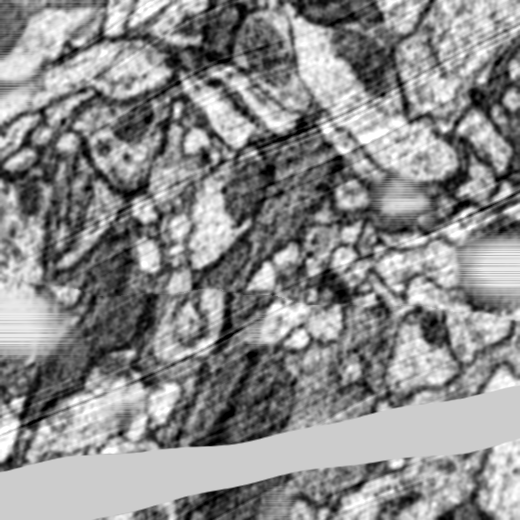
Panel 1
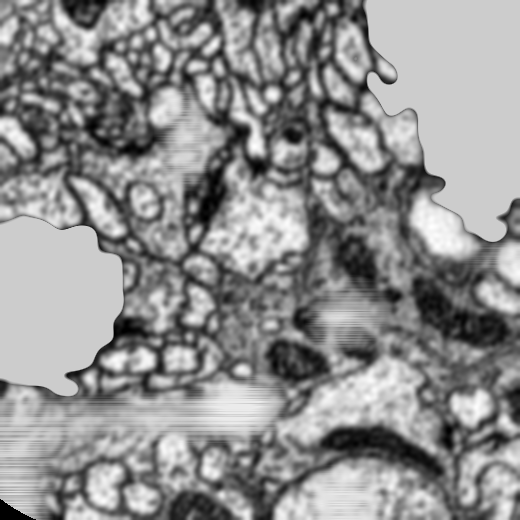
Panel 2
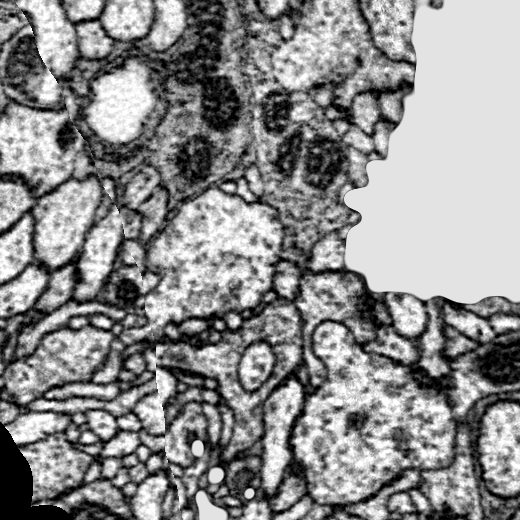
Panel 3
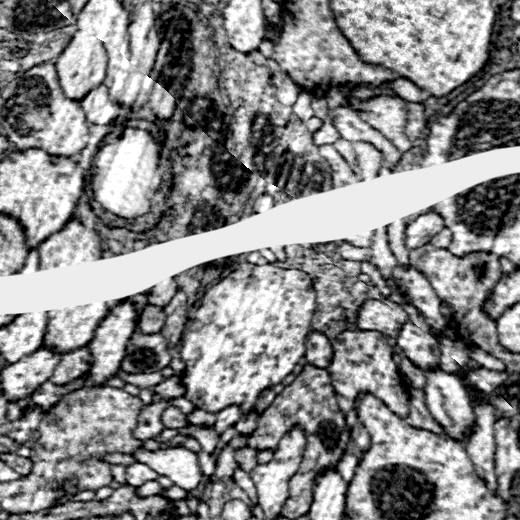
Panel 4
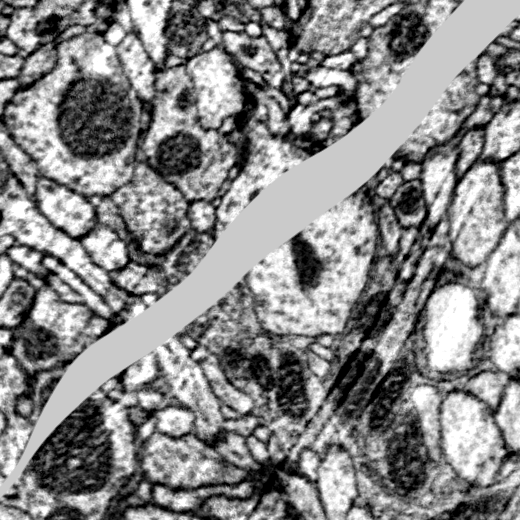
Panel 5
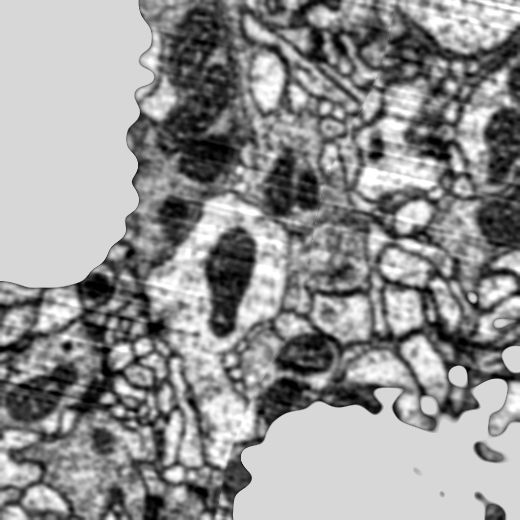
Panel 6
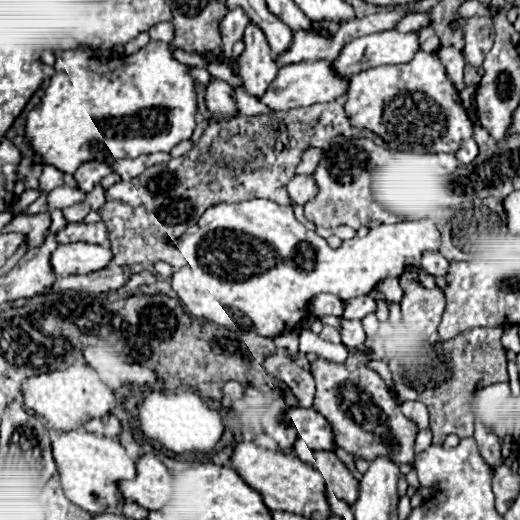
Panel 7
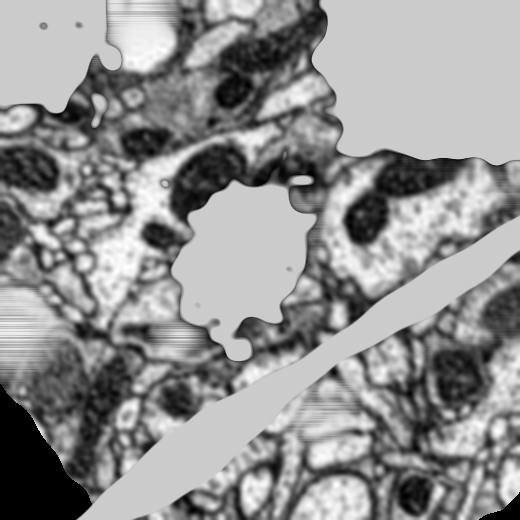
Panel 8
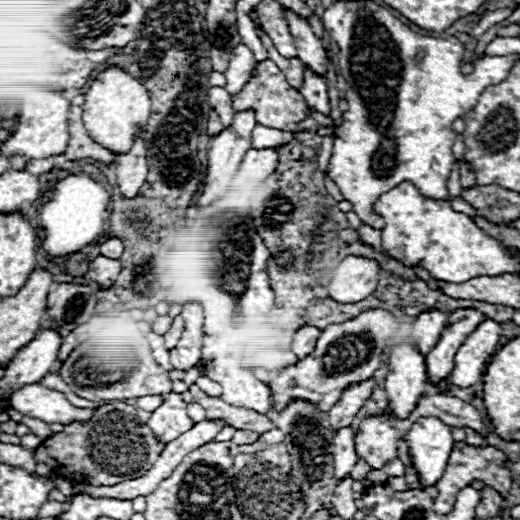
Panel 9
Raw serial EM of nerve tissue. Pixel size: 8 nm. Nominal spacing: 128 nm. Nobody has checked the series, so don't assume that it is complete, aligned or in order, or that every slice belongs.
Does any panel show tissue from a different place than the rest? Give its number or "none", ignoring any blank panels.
1

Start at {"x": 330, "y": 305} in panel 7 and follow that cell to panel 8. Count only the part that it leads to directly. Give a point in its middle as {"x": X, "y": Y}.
{"x": 119, "y": 199}

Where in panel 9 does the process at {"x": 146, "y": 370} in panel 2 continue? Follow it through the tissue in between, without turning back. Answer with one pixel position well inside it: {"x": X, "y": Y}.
{"x": 431, "y": 441}

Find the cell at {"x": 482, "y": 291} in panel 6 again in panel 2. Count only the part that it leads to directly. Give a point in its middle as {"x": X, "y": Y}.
{"x": 141, "y": 500}

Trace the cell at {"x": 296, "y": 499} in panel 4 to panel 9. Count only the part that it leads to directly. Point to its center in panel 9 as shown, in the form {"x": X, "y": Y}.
{"x": 346, "y": 354}

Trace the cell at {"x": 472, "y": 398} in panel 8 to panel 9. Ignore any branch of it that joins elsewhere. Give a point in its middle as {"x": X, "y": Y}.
{"x": 500, "y": 206}

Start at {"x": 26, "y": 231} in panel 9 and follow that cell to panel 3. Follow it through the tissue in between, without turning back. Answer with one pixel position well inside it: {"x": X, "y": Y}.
{"x": 40, "y": 145}

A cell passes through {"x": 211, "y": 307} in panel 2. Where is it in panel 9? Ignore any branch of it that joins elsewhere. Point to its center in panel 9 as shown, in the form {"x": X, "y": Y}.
{"x": 489, "y": 289}

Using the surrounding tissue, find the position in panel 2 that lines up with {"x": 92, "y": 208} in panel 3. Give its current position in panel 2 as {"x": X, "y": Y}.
{"x": 382, "y": 135}

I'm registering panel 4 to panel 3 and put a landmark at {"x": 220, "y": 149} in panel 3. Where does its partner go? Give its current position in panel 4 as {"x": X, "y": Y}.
{"x": 238, "y": 200}

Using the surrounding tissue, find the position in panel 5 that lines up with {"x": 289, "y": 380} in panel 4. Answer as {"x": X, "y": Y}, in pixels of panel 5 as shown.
{"x": 225, "y": 185}

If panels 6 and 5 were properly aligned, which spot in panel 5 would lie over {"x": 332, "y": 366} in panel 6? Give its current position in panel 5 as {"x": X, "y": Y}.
{"x": 142, "y": 162}

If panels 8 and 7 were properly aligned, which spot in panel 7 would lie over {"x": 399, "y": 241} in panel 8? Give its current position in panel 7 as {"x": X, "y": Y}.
{"x": 139, "y": 79}

